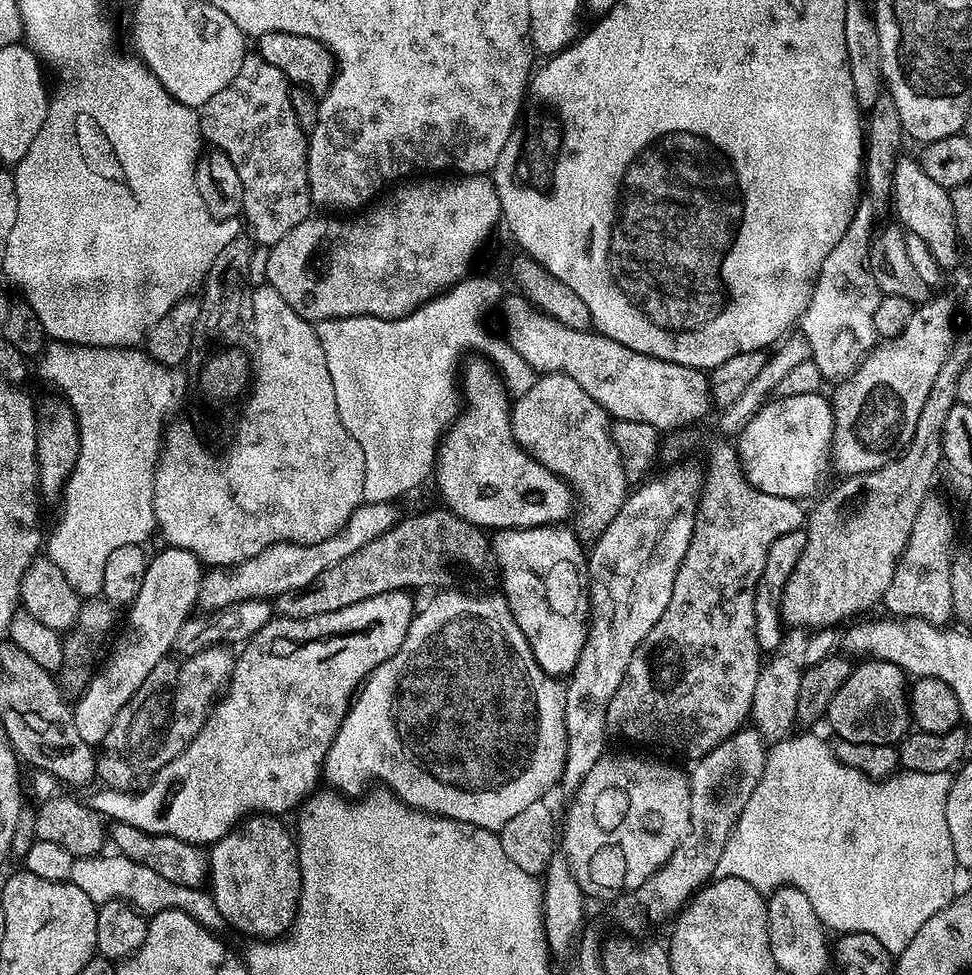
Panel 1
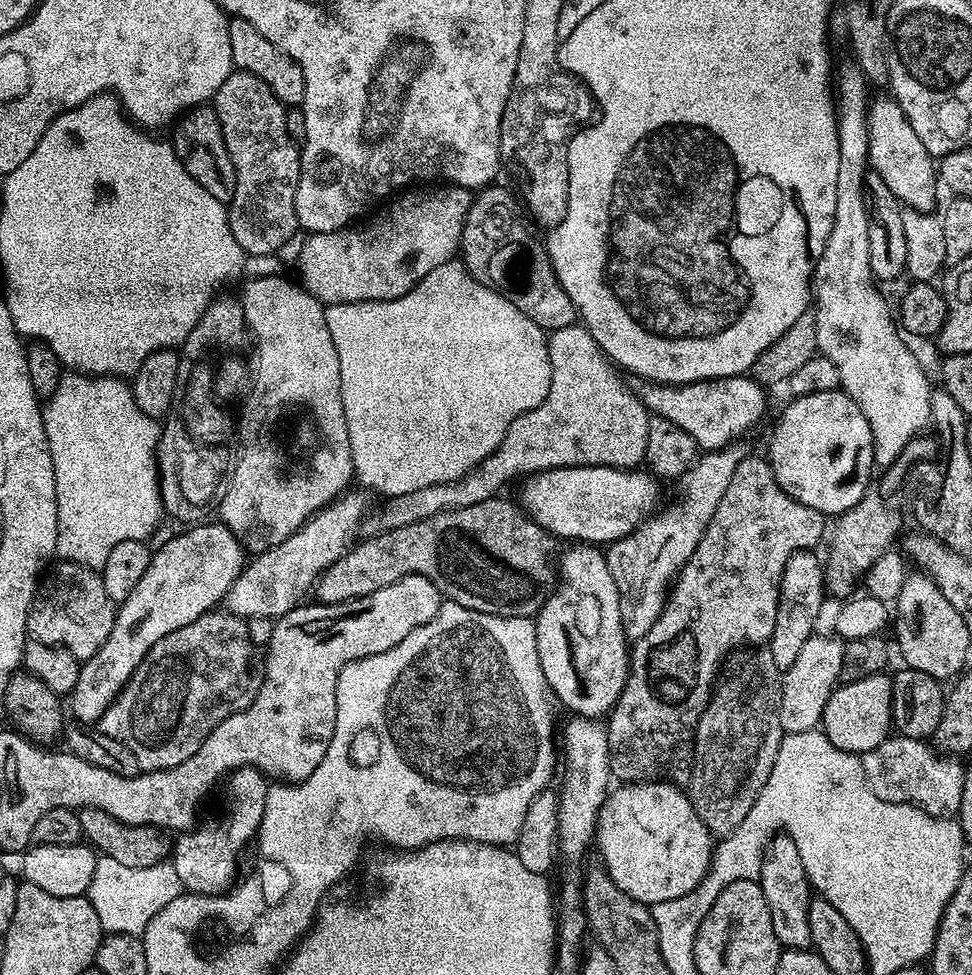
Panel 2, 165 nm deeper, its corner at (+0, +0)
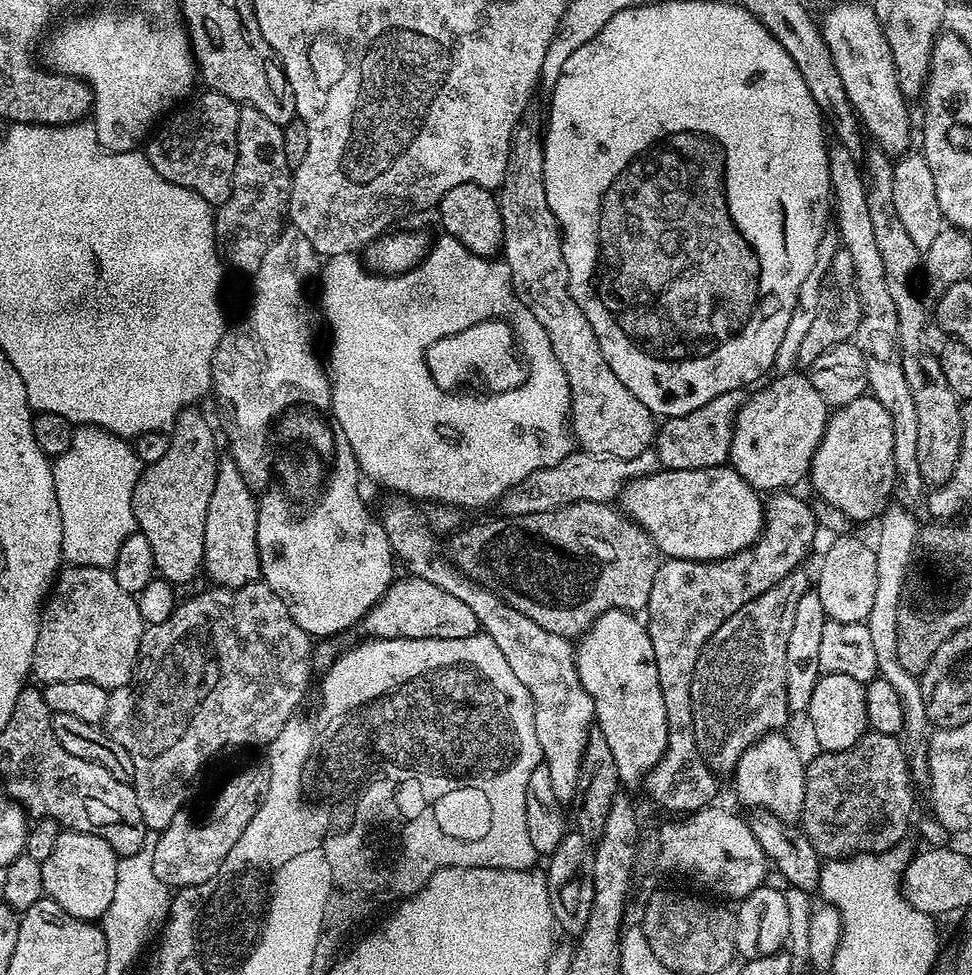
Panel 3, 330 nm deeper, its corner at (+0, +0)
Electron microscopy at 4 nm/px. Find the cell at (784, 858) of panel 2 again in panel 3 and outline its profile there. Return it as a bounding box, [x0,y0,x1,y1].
[734,732,806,822]

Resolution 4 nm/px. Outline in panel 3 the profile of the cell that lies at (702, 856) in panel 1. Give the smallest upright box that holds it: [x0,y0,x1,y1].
[690,570,809,773]

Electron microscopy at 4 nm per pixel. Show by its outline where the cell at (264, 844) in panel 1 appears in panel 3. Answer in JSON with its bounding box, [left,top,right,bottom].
[150,762,270,890]

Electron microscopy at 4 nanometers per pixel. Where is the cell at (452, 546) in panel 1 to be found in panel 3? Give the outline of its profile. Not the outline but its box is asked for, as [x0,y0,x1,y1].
[446,502,662,638]

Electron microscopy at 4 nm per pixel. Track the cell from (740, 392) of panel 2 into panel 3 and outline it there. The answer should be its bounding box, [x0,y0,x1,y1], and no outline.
[728,370,830,494]

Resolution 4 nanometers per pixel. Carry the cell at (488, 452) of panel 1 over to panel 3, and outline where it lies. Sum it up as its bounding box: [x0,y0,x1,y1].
[618,466,764,560]

